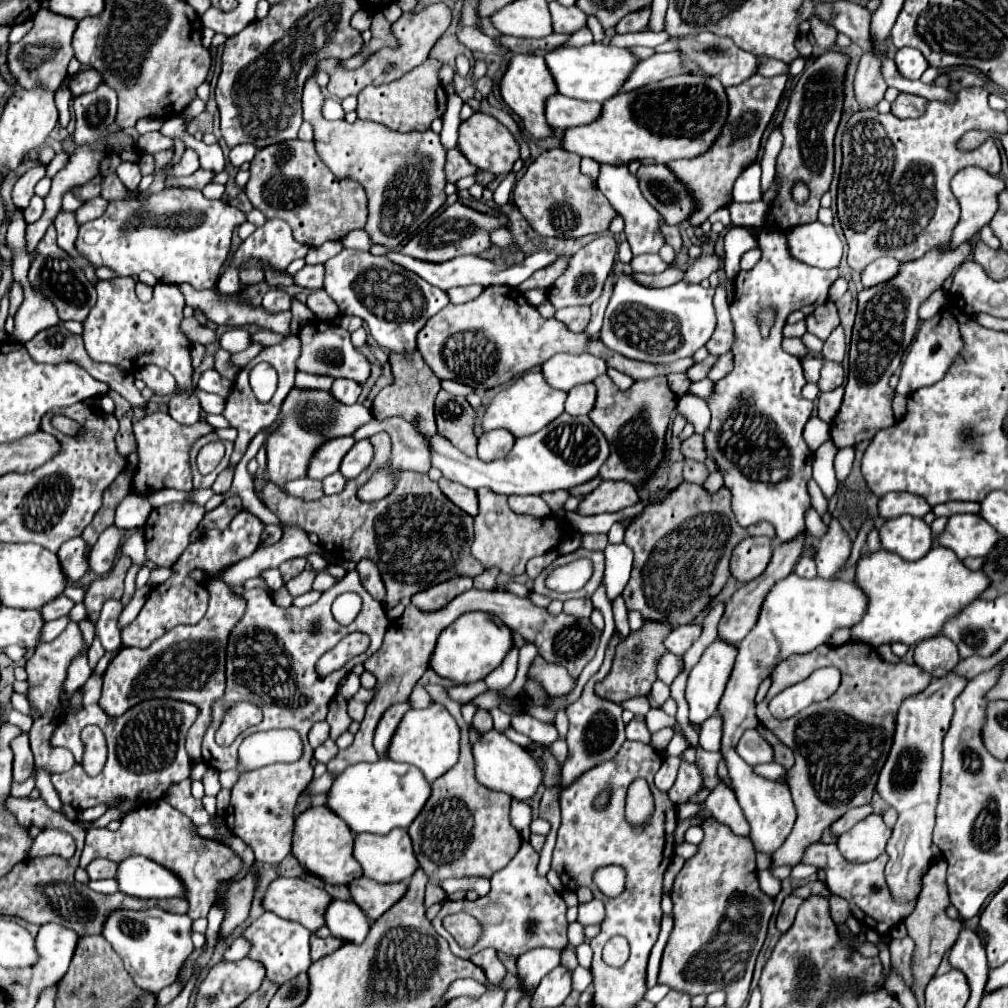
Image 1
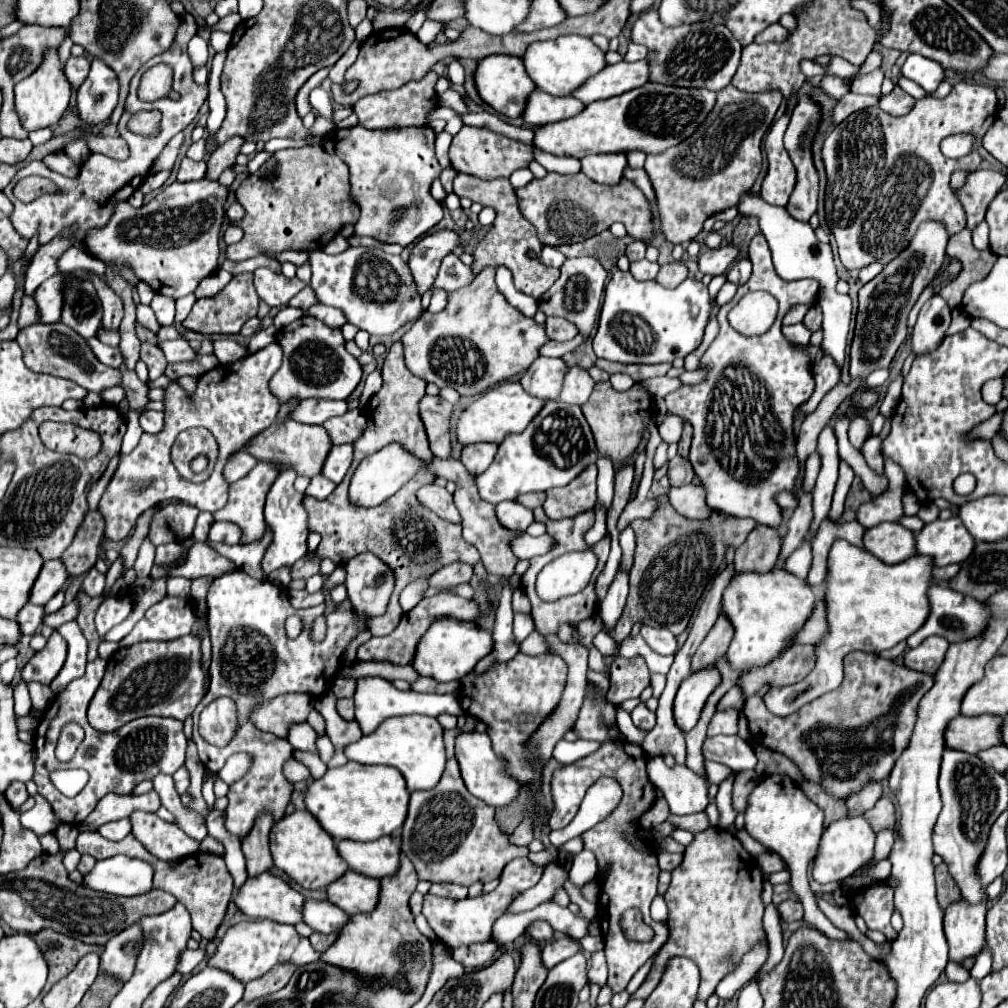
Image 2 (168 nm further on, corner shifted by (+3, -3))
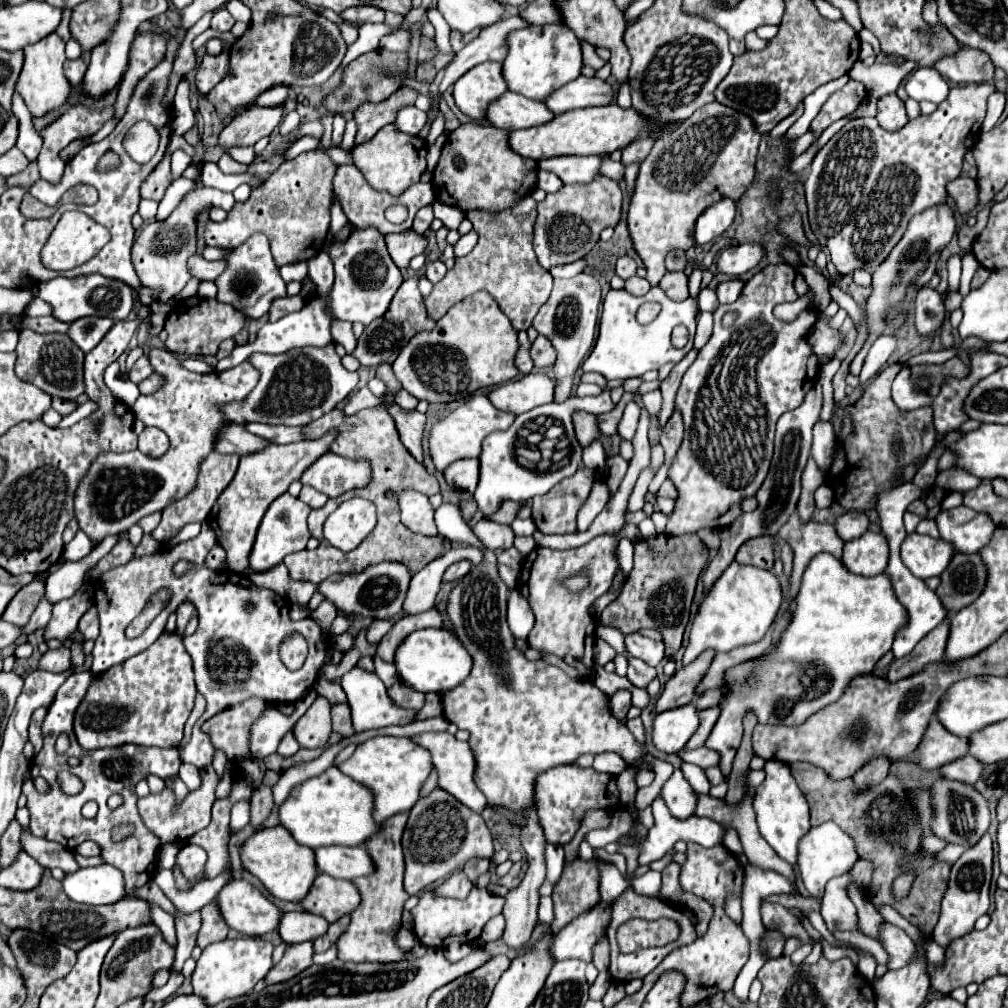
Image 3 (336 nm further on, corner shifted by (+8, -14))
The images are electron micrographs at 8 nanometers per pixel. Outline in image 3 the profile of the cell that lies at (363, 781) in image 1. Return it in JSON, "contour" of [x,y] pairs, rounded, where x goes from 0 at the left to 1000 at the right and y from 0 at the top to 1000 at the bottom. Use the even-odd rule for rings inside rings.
{"contour":[[[332,760],[289,784],[277,800],[277,819],[281,819],[297,837],[311,843],[332,837],[358,839],[370,825],[376,823],[376,819],[368,813],[368,788]]]}

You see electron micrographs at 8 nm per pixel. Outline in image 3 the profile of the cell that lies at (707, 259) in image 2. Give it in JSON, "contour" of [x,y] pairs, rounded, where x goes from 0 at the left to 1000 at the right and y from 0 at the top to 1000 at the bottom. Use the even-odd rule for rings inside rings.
{"contour":[[[739,240],[733,244],[725,244],[713,250],[711,264],[717,272],[735,274],[747,268],[759,256],[759,246],[753,240]]]}

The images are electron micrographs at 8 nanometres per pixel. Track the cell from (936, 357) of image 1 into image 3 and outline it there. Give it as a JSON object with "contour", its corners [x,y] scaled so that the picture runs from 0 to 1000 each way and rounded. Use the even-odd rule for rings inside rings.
{"contour":[[[914,286],[908,298],[908,321],[910,327],[918,333],[934,325],[938,313],[938,304],[936,296],[928,286]]]}

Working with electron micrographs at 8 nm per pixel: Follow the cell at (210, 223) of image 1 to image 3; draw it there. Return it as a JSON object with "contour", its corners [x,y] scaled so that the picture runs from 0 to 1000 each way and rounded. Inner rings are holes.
{"contour":[[[195,187],[180,198],[180,202],[172,208],[172,212],[164,220],[146,222],[144,228],[140,228],[136,232],[134,244],[130,248],[132,264],[136,268],[140,282],[158,286],[160,288],[158,298],[168,298],[168,296],[176,294],[189,276],[189,272],[186,268],[186,256],[193,252],[193,216],[197,212],[197,208],[207,206],[207,204],[217,204],[223,210],[227,210],[231,206],[231,202],[233,202],[233,196],[227,190],[219,190],[213,187]]]}

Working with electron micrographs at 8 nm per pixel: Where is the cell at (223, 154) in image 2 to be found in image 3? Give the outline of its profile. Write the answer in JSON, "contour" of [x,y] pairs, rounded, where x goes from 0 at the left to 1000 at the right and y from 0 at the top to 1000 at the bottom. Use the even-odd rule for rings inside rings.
{"contour":[[[257,103],[245,105],[237,111],[227,125],[217,135],[217,141],[223,149],[231,145],[251,145],[257,137],[267,135],[281,117],[281,105],[261,107]]]}

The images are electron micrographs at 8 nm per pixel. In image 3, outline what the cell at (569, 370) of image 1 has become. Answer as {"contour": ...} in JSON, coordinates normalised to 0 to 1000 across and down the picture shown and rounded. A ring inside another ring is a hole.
{"contour":[[[527,369],[491,383],[483,395],[493,407],[519,411],[549,397],[549,377],[539,369]]]}

